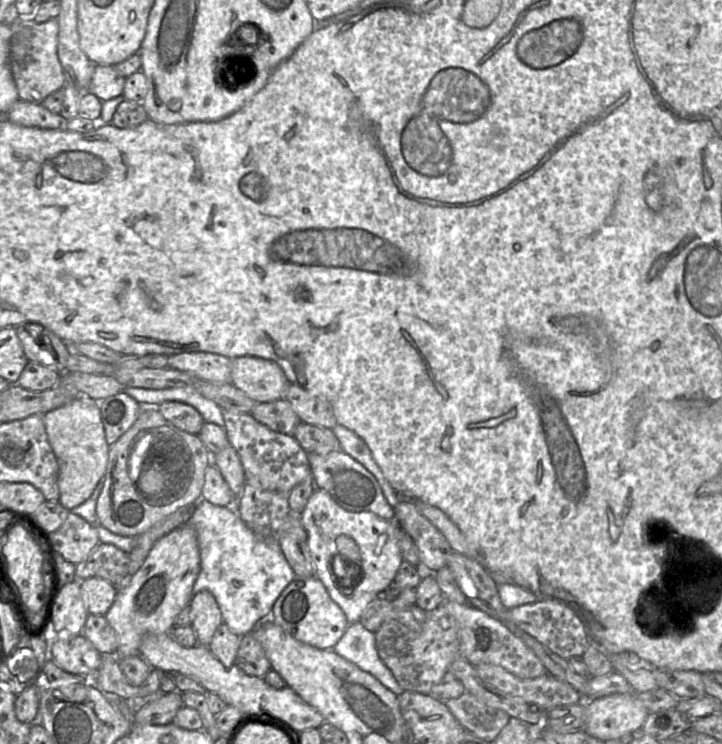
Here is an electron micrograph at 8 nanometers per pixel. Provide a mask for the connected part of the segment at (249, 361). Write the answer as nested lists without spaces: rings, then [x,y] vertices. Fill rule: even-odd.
[[[240,356],[232,359],[231,384],[256,403],[283,399],[285,389],[291,385],[276,362],[254,356]]]

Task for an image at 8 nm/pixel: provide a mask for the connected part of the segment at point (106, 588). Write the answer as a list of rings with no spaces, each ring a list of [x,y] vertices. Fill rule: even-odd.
[[[101,577],[80,580],[80,587],[88,614],[105,616],[116,598],[117,587]]]

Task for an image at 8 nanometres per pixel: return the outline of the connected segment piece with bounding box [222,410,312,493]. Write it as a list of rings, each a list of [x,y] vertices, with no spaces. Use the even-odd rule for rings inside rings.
[[[222,411],[225,421],[225,432],[230,444],[234,447],[242,463],[247,484],[261,487],[269,491],[289,493],[296,485],[305,481],[312,481],[312,473],[308,454],[299,442],[291,435],[275,432],[255,420],[250,413]]]

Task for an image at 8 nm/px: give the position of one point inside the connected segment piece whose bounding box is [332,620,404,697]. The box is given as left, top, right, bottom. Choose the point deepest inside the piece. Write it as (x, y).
(357, 645)

